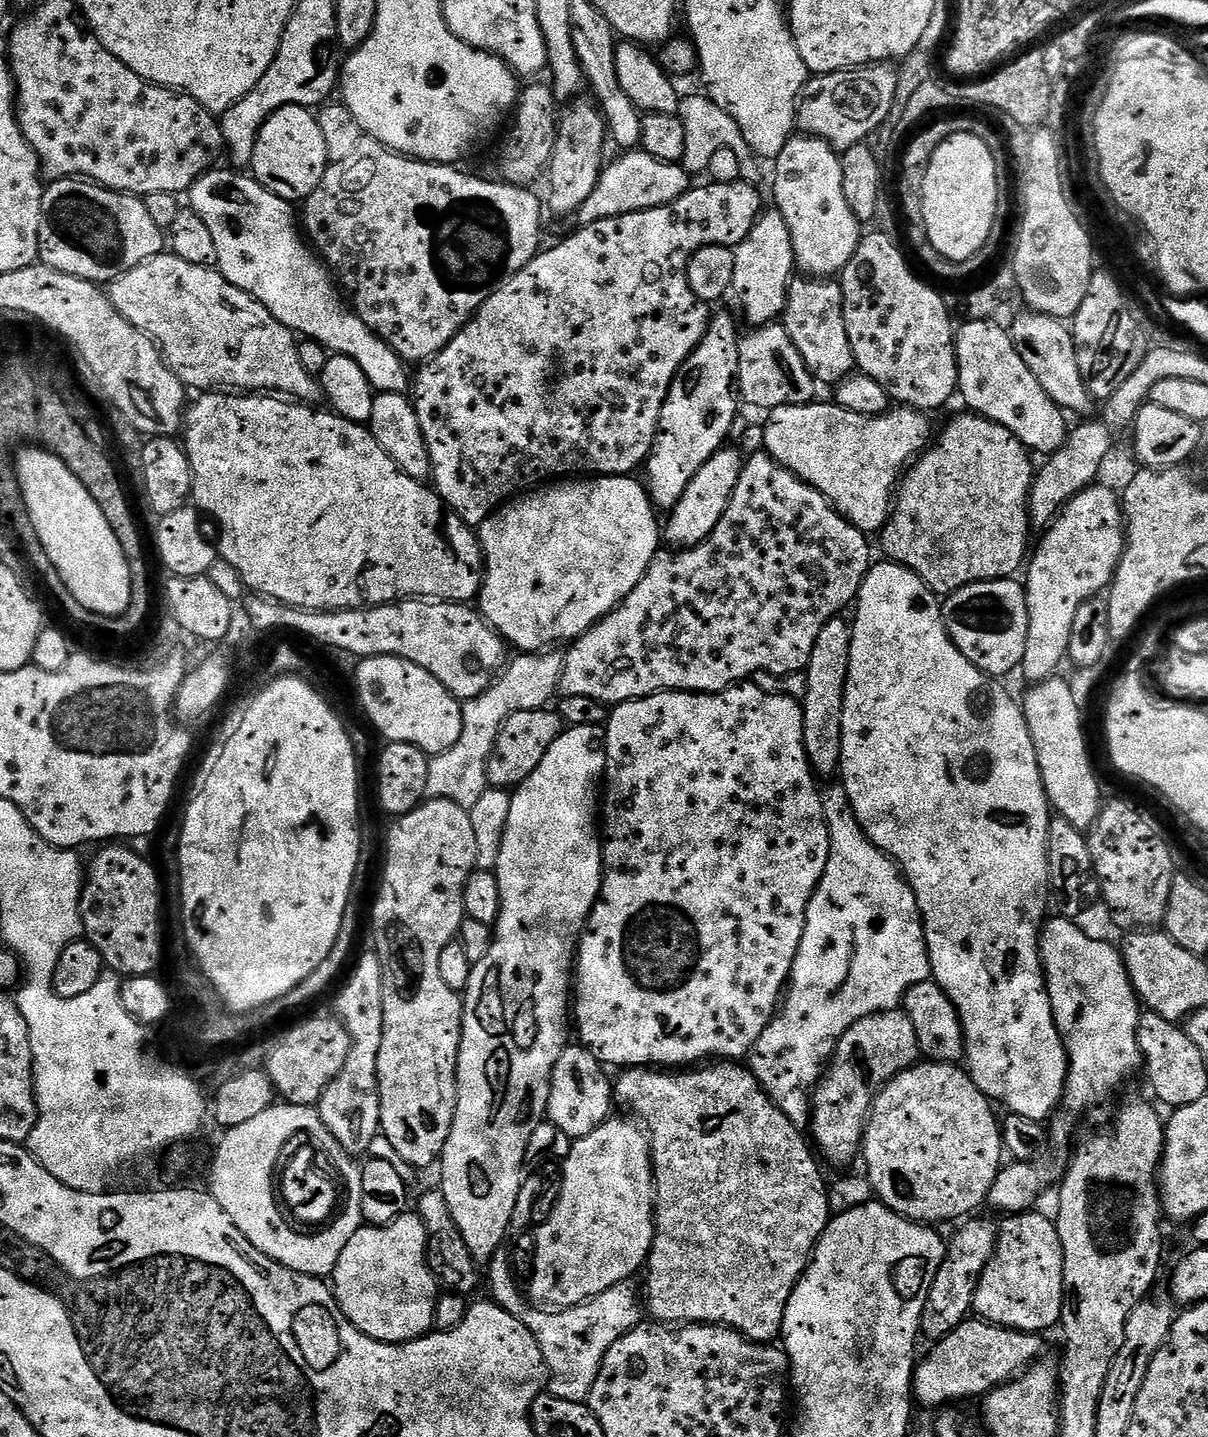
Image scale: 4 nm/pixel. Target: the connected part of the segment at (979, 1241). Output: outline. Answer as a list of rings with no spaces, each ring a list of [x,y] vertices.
[[[968,1218],[959,1225],[960,1229],[947,1241],[944,1261],[930,1286],[930,1294],[926,1294],[926,1306],[920,1319],[920,1336],[935,1342],[946,1338],[963,1322],[969,1319],[973,1311],[974,1294],[978,1290],[978,1282],[982,1278],[982,1270],[990,1262],[996,1249],[998,1224],[992,1220],[976,1220]]]

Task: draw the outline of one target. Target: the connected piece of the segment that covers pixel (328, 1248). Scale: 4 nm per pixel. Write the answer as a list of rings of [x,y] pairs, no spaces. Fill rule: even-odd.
[[[277,1102],[271,1104],[266,1110],[262,1110],[262,1114],[250,1118],[250,1122],[244,1123],[243,1126],[227,1129],[223,1135],[220,1145],[216,1148],[216,1157],[212,1160],[210,1191],[218,1202],[218,1206],[222,1206],[222,1210],[226,1210],[226,1214],[230,1214],[230,1222],[234,1222],[236,1229],[246,1237],[256,1252],[266,1254],[266,1258],[286,1266],[291,1272],[317,1278],[331,1277],[332,1271],[338,1266],[338,1258],[342,1258],[342,1250],[346,1250],[346,1242],[350,1242],[350,1238],[354,1238],[354,1234],[358,1234],[358,1230],[365,1227],[362,1214],[361,1165],[358,1163],[357,1157],[346,1154],[346,1150],[342,1150],[342,1146],[338,1146],[338,1138],[334,1138],[330,1134],[330,1130],[326,1130],[320,1113],[315,1107],[307,1108],[306,1106]],[[299,1128],[308,1128],[311,1130],[312,1136],[319,1140],[326,1140],[326,1147],[331,1151],[332,1159],[337,1161],[340,1170],[346,1174],[349,1191],[352,1192],[352,1200],[348,1200],[348,1213],[342,1217],[340,1224],[336,1224],[336,1228],[332,1228],[332,1232],[327,1232],[325,1236],[316,1236],[316,1240],[304,1240],[304,1236],[292,1236],[292,1232],[288,1232],[289,1221],[285,1216],[276,1216],[276,1212],[272,1208],[272,1195],[268,1192],[268,1172],[272,1169],[272,1160],[275,1160],[276,1152],[280,1151],[280,1144],[288,1141],[288,1136],[292,1136],[292,1132],[297,1132]]]

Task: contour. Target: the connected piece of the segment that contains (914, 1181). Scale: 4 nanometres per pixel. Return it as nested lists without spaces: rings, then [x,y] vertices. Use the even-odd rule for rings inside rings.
[[[918,1062],[913,1068],[908,1068],[902,1074],[898,1074],[892,1081],[879,1092],[872,1102],[872,1111],[868,1114],[868,1122],[864,1125],[864,1143],[862,1145],[862,1161],[868,1169],[866,1175],[870,1183],[875,1199],[879,1203],[885,1204],[887,1208],[894,1209],[898,1215],[905,1216],[908,1220],[917,1222],[936,1222],[932,1220],[956,1220],[968,1218],[973,1215],[972,1212],[981,1203],[987,1201],[990,1190],[996,1181],[996,1175],[1000,1173],[999,1158],[1001,1151],[1004,1149],[1004,1139],[1000,1137],[1001,1121],[996,1120],[996,1116],[992,1113],[994,1109],[993,1101],[982,1094],[982,1090],[978,1090],[978,1086],[972,1081],[972,1077],[968,1075],[963,1067],[954,1064],[934,1064],[931,1062]]]

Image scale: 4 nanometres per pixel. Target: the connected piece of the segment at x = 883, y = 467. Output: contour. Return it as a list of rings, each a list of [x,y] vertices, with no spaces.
[[[834,402],[820,403],[771,409],[772,417],[763,425],[763,451],[822,493],[858,531],[879,533],[892,515],[894,489],[902,473],[933,439],[931,419],[903,406],[881,416],[859,416]]]

